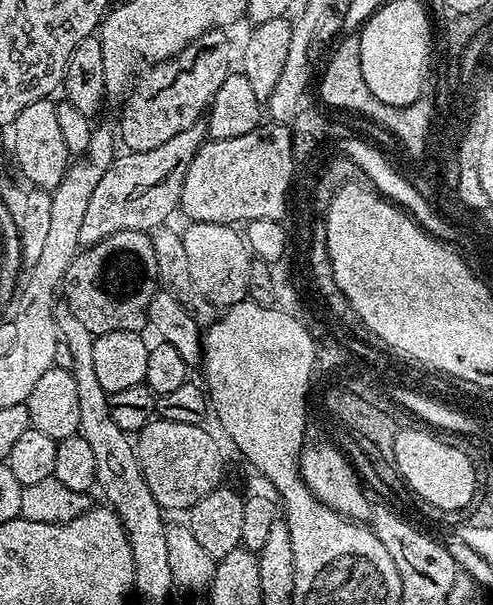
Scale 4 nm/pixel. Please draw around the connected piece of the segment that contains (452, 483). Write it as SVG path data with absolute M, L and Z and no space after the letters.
M405 426L400 429L395 438L395 462L401 472L402 481L418 496L421 500L426 500L433 508L442 508L442 513L448 514L451 511L467 505L467 502L476 497L477 490L477 472L473 469L473 464L469 461L469 456L464 452L461 446L449 446L441 440L440 435L426 430L424 427Z

